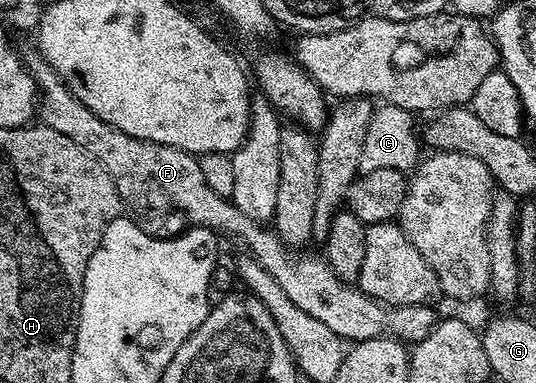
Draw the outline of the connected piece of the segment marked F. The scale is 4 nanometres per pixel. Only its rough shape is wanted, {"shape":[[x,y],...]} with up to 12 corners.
{"shape":[[43,59],[39,120],[106,170],[146,235],[233,237],[348,343],[415,343],[432,305],[385,305],[214,193],[193,154],[98,119]]}

